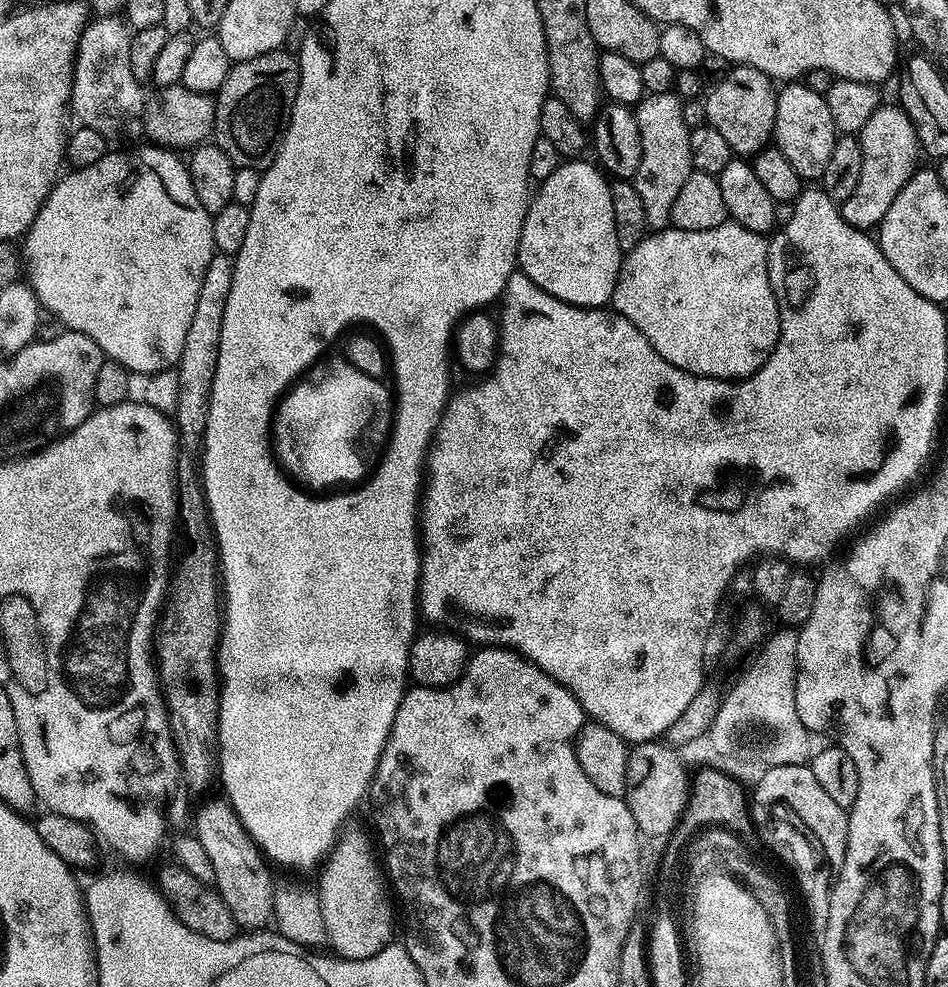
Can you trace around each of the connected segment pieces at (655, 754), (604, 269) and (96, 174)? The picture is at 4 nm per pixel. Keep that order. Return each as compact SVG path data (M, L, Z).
M648 740L644 744L633 744L629 747L622 799L628 805L630 814L634 814L636 829L640 831L641 837L668 838L688 804L690 772L685 761L681 757L680 761L675 754L677 753L667 743L656 740Z
M572 158L561 162L549 177L539 181L540 189L537 192L535 189L528 202L526 222L522 226L522 238L516 255L519 271L525 272L534 283L542 286L546 294L579 308L602 308L611 301L622 263L612 185L609 177L595 163L592 164L587 164L584 158Z
M147 147L136 148L133 152L110 150L105 156L98 158L94 166L65 171L53 184L50 194L44 199L44 205L22 237L22 268L23 271L24 268L28 271L27 283L36 295L41 309L45 313L53 312L64 323L65 329L86 333L102 349L107 359L117 360L129 372L157 372L176 367L178 358L182 358L182 345L186 343L186 330L190 330L190 318L194 318L198 290L202 287L212 256L217 253L214 246L213 213L208 212L202 202L198 202L198 194L194 194L194 182L188 173L187 163L183 159L179 160L175 151L164 147Z

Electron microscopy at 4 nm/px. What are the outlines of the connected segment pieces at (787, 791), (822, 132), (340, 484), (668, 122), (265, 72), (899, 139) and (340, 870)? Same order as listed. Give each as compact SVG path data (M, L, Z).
M791 764L790 766L765 767L763 769L764 777L756 784L754 795L760 800L769 800L770 798L782 798L788 800L797 812L799 817L815 830L816 835L823 841L823 848L828 852L832 864L839 867L846 858L848 849L848 812L838 802L830 799L830 794L822 790L822 785L818 778L814 778L811 767L808 764Z
M802 82L785 83L777 91L774 146L786 154L786 162L794 166L801 181L816 182L823 178L837 139L834 118L830 118L830 106L826 106L822 94L814 94L814 90Z
M352 316L352 320L344 320L328 340L324 340L324 348L296 372L296 376L288 376L288 386L276 404L268 404L268 424L264 424L264 452L268 452L268 460L272 460L272 468L276 468L276 476L296 492L296 496L304 496L304 500L312 500L312 504L328 504L328 500L344 500L344 496L356 496L356 492L364 492L364 488L372 488L372 480L380 476L380 468L384 468L384 460L388 460L388 452L392 452L392 440L396 440L396 424L400 424L400 376L396 376L396 352L392 352L392 340L388 340L388 332L376 324L376 320L368 320L368 316Z
M675 91L645 95L634 108L638 134L642 138L642 162L634 183L638 198L642 198L644 220L652 230L663 230L671 225L670 210L674 210L674 198L678 198L686 178L690 178L694 170L690 158L690 130L686 118L682 118L683 109L684 100Z
M277 50L270 54L258 54L258 58L250 58L233 63L232 69L226 74L226 82L222 82L219 92L215 93L214 99L216 104L216 120L214 129L214 142L226 154L226 158L230 158L230 162L236 165L237 169L244 170L249 168L255 174L263 173L264 169L270 167L276 157L276 152L280 149L280 143L284 137L284 132L288 128L288 119L292 116L292 107L296 101L298 94L298 86L300 85L300 61L295 55L286 53L283 50Z
M886 102L877 107L858 133L857 140L862 150L862 173L854 193L840 206L844 221L864 231L875 229L880 224L902 186L918 170L918 158L922 156L920 140L909 116L898 104L892 104Z
M356 828L350 829L349 832L347 830L341 831L319 869L321 872L318 895L322 922L324 923L324 934L327 943L332 943L331 951L345 960L370 958L381 952L385 946L393 943L394 940L394 936L392 936L393 897L390 895L390 884L386 879L385 869L382 867L377 853L376 856L372 853L372 844L374 848L373 837L371 840L366 833L359 832Z

